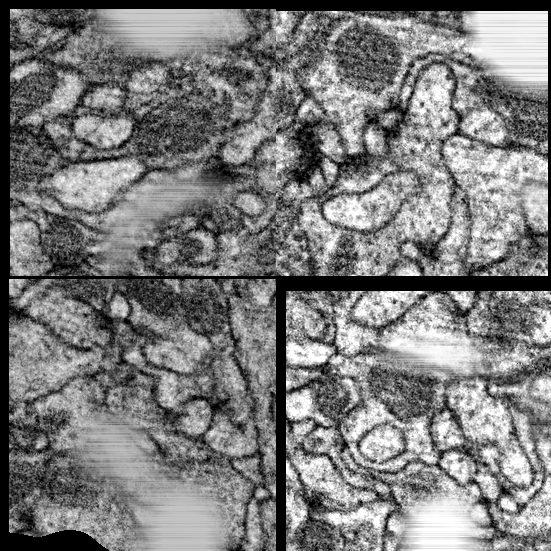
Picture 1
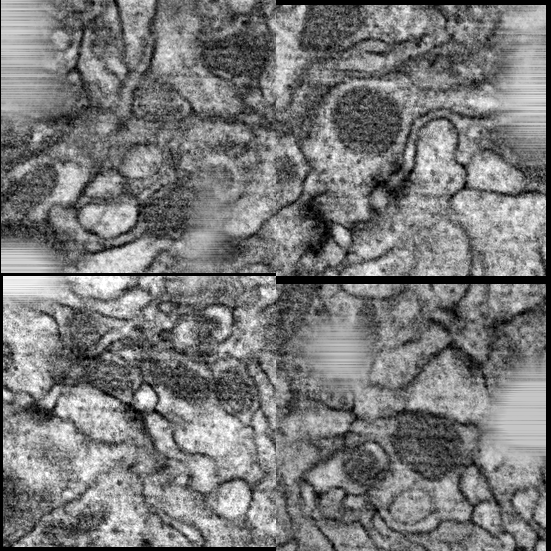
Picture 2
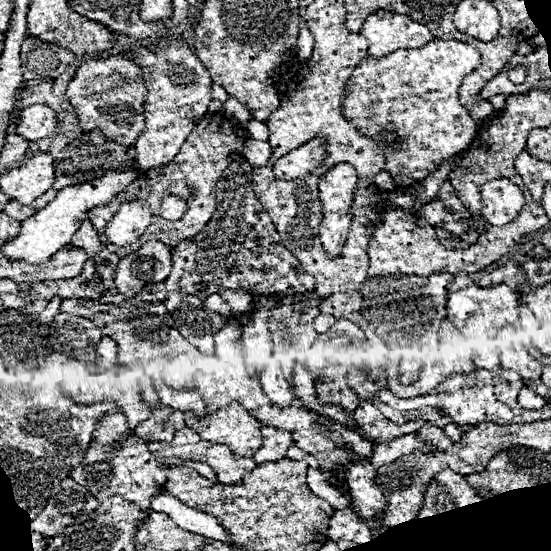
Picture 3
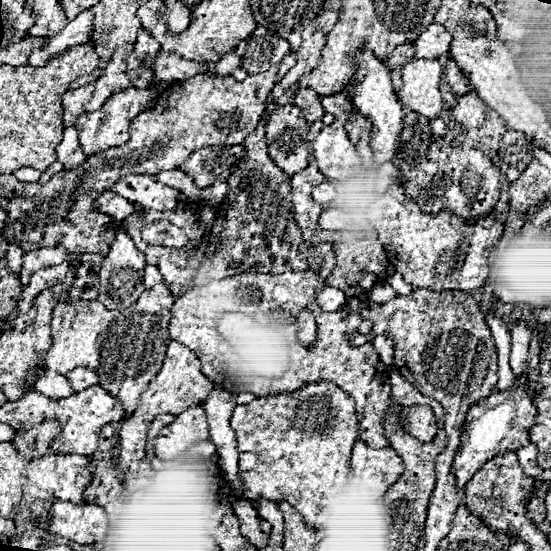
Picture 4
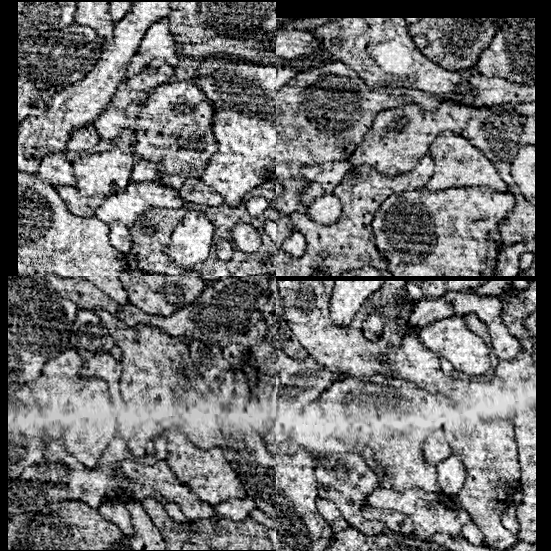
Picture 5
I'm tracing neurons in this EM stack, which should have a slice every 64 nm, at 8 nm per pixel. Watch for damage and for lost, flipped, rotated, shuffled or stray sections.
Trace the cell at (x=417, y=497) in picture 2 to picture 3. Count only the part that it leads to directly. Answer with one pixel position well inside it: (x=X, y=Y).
(x=409, y=370)

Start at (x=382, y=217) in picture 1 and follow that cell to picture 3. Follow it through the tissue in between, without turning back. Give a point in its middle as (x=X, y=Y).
(x=303, y=161)

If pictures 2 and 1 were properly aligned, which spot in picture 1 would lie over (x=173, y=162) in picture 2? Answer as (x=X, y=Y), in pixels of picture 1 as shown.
(x=174, y=81)

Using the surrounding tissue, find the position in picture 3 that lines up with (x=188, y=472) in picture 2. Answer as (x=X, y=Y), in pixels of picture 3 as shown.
(x=183, y=407)

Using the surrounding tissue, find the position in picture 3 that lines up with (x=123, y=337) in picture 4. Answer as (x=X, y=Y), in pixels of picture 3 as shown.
(x=394, y=318)

